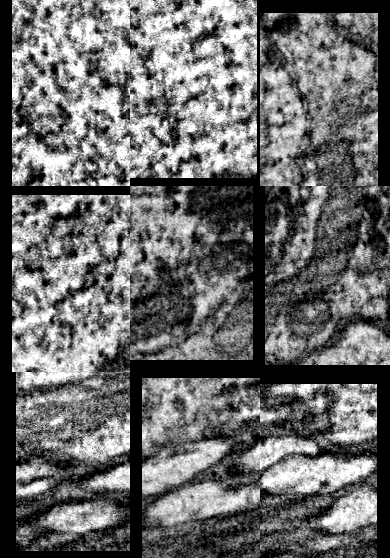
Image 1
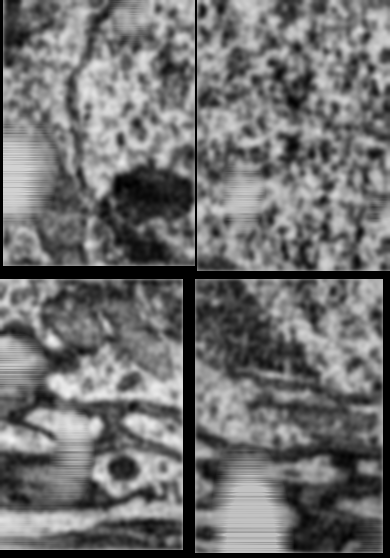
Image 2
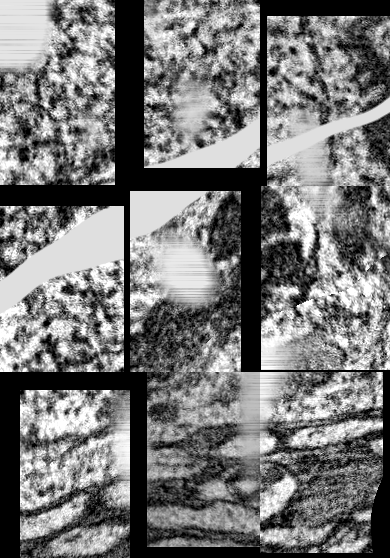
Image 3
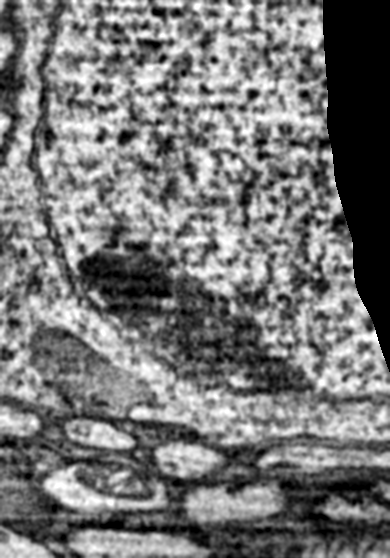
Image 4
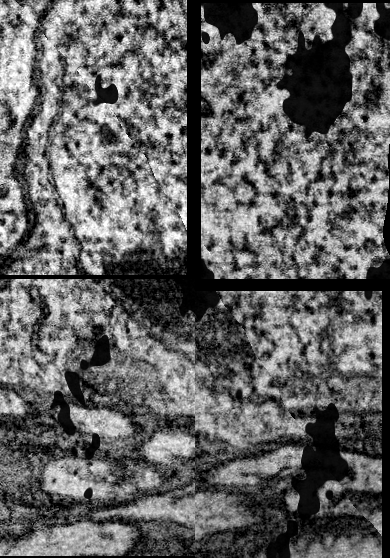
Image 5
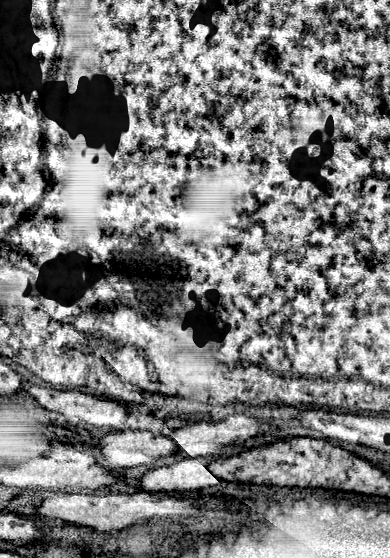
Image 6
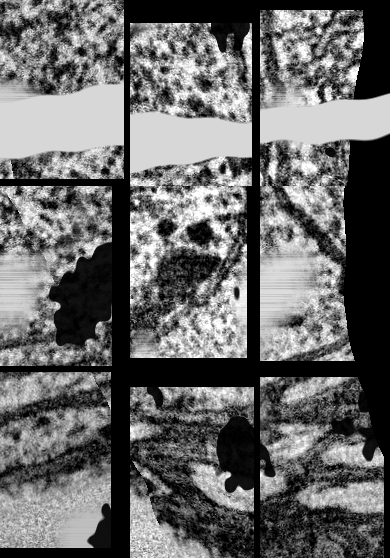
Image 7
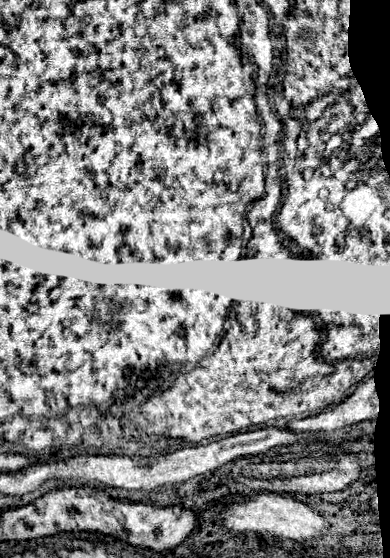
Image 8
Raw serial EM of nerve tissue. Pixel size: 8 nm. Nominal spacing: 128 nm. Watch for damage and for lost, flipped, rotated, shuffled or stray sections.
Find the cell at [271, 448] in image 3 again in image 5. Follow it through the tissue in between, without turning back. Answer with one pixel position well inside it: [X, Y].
[99, 422]

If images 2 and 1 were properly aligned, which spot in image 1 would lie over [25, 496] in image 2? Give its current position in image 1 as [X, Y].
[337, 515]

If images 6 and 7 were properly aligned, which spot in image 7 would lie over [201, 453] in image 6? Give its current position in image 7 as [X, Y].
[149, 474]

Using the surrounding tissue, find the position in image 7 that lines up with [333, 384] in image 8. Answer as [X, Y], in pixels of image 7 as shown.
[341, 318]

